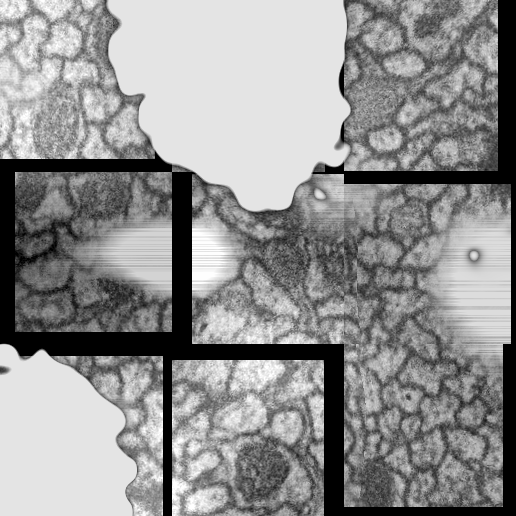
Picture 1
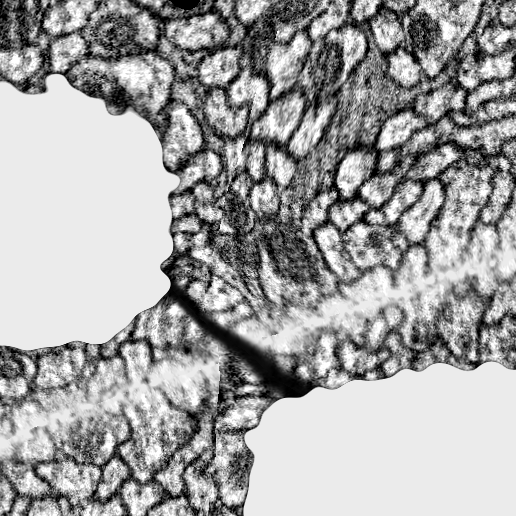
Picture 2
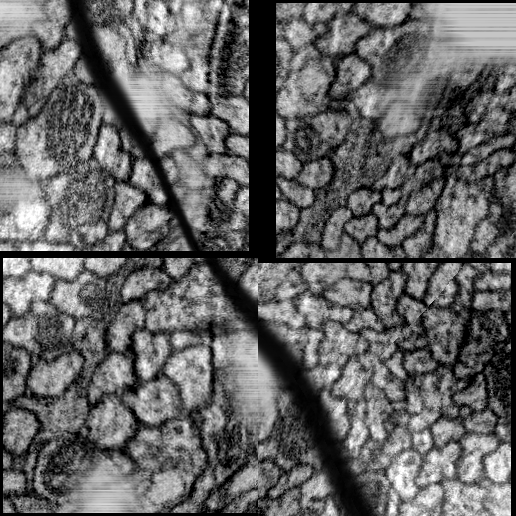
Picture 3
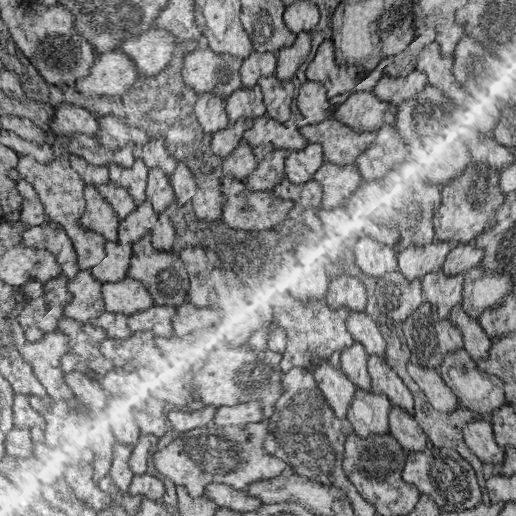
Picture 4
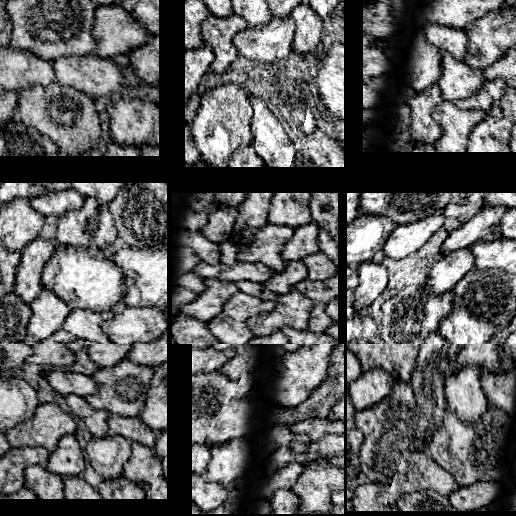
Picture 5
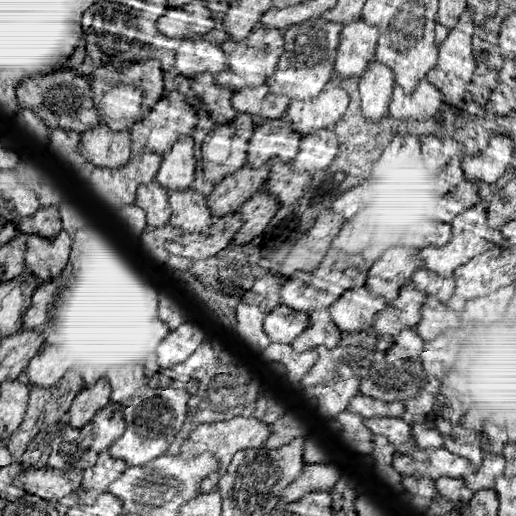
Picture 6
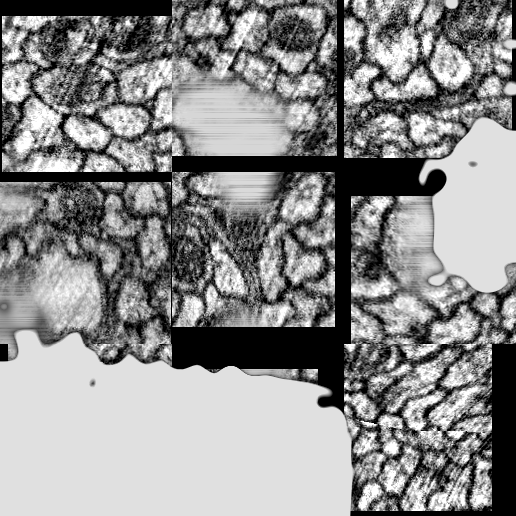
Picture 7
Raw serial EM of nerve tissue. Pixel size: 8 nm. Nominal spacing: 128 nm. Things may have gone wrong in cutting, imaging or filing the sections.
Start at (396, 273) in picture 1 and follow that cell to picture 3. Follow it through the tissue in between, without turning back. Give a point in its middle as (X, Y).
(365, 318)

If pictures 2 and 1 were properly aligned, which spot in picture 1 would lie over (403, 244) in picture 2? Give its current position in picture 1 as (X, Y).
(429, 234)

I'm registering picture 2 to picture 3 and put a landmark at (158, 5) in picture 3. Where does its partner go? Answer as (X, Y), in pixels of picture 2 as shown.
(205, 24)

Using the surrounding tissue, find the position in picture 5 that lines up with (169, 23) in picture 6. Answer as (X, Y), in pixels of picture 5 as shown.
(35, 359)

